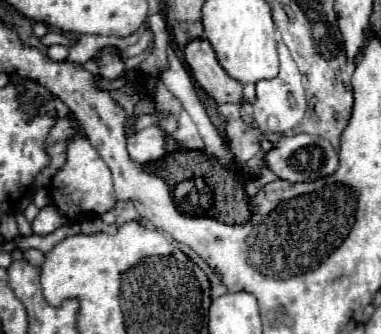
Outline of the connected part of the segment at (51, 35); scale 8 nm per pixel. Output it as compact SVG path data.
M56 31L49 32L44 39L42 39L42 43L46 43L46 46L51 46L51 45L65 45L67 47L71 47L76 43L76 39L72 39L70 37L66 37L62 33L58 33Z

